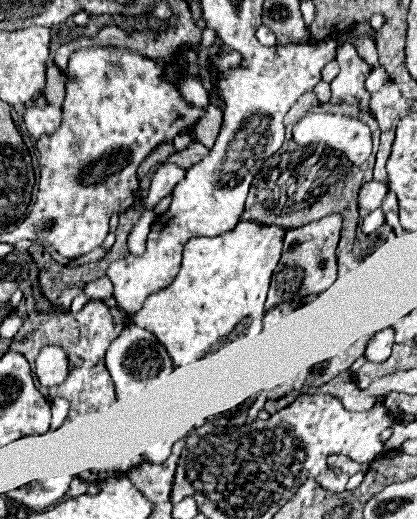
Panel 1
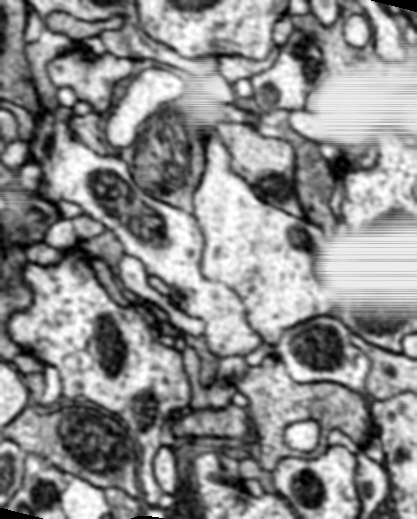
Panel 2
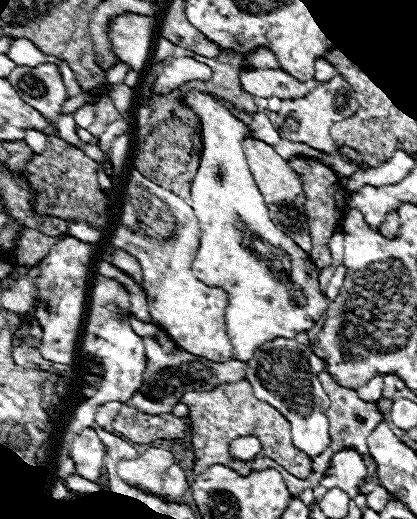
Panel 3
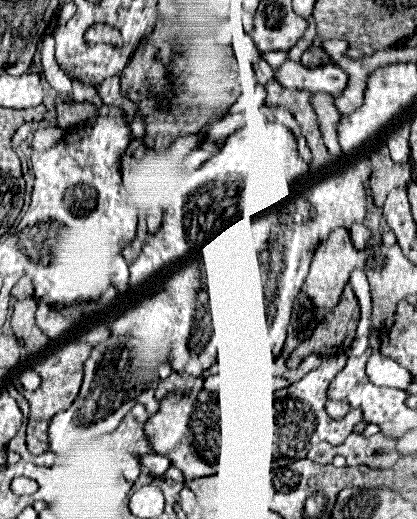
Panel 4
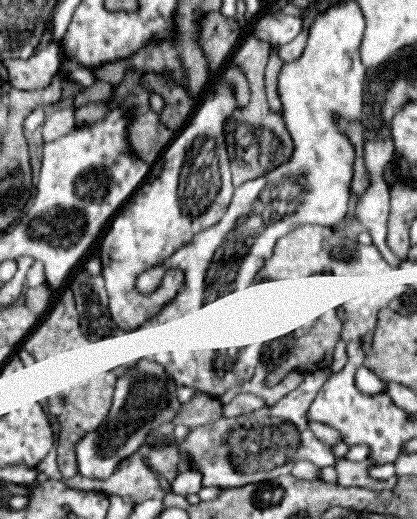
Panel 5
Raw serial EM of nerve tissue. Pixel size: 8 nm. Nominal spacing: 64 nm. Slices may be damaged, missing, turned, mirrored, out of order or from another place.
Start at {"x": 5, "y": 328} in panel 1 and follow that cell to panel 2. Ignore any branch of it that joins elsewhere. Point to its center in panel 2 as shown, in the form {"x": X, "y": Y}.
{"x": 250, "y": 469}

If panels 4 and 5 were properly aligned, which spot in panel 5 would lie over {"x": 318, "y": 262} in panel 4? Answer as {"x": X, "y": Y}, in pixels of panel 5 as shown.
{"x": 286, "y": 246}

